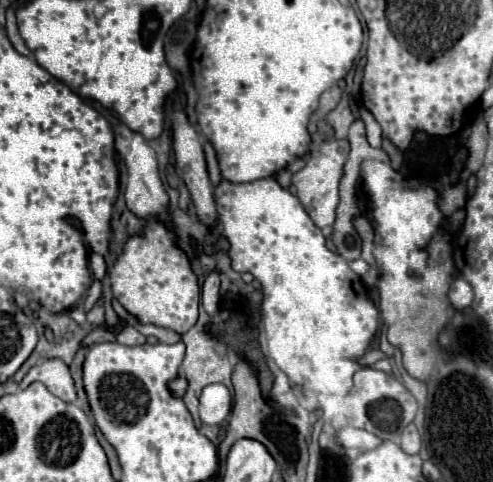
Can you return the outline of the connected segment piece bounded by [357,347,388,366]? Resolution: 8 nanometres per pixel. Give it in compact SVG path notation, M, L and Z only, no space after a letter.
M374 347L368 350L361 358L359 358L359 360L357 360L357 362L361 365L371 366L383 358L386 359L388 356Z

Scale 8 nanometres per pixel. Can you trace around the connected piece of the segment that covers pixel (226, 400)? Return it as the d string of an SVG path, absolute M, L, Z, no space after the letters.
M223 384L205 386L199 402L199 416L205 424L221 424L231 412L231 392Z

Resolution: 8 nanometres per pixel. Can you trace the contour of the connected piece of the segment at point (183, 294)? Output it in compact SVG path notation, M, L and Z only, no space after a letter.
M151 222L143 236L133 236L125 242L123 254L111 268L111 284L113 296L143 324L157 324L183 334L187 332L185 320L191 318L191 326L197 322L197 276L185 254L175 246L175 234L159 222Z

